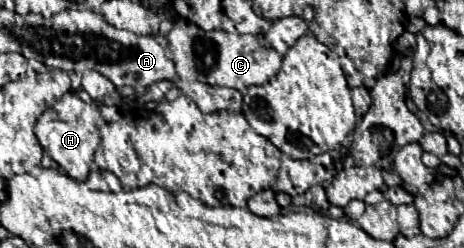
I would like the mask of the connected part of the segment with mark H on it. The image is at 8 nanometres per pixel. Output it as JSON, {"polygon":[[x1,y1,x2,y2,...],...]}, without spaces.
{"polygon":[[68,92,58,102,60,102,60,120,56,118,56,112,52,108,44,110,36,122,36,138,42,144,42,148,52,156,52,160,56,160,70,178,84,182,88,178,90,164,94,162,94,152,100,144,98,128,102,124,102,118,98,106,94,102,82,100,78,92]]}

